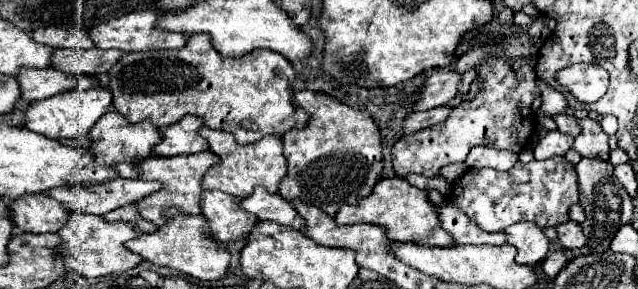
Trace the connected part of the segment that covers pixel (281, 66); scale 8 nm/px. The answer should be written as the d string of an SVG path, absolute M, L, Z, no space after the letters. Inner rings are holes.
M190 34L188 44L182 50L152 50L152 52L130 52L108 72L108 88L112 92L112 104L128 122L152 120L154 126L166 128L176 124L186 114L202 116L204 126L224 130L236 136L238 144L256 144L266 134L284 134L292 128L304 128L310 120L308 112L294 104L294 82L296 72L292 64L272 50L254 50L242 58L220 56L212 48L208 34Z

